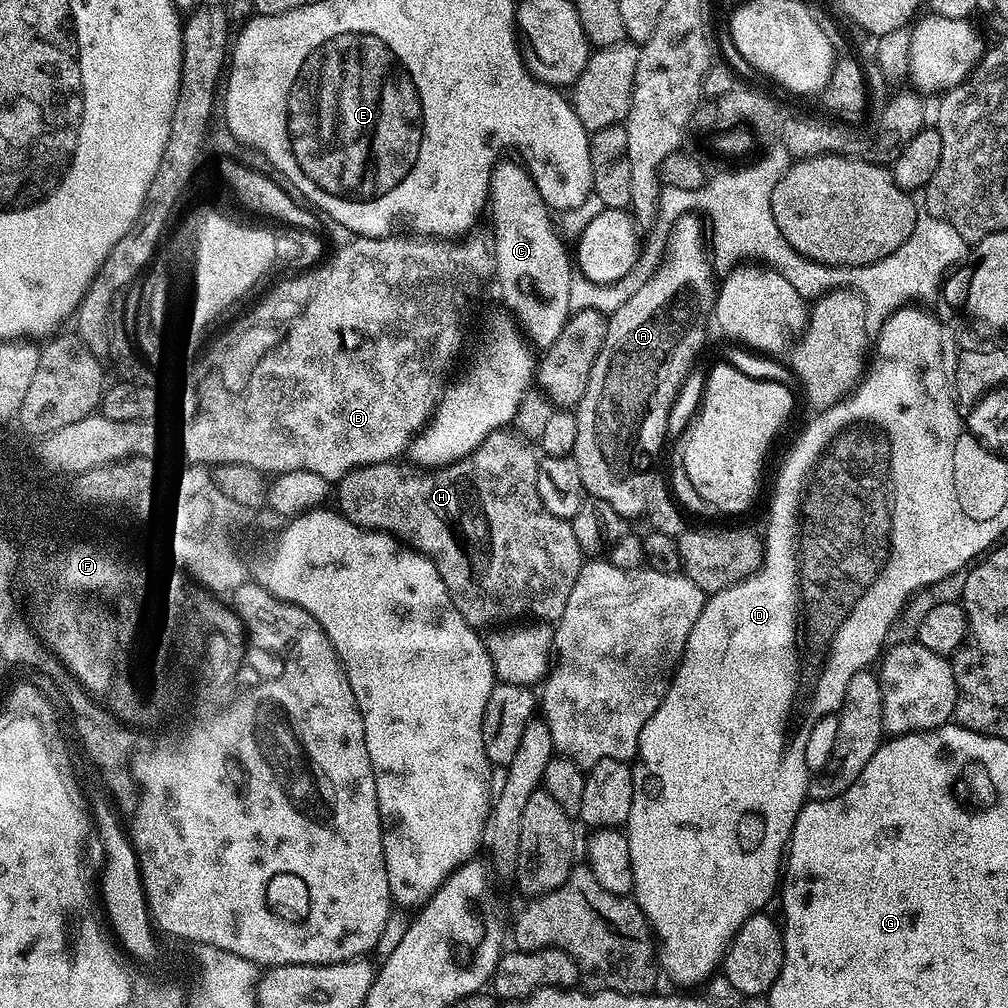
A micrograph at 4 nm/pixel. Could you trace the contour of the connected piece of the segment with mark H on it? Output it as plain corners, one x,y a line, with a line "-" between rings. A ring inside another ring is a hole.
501,430
486,437
470,454
454,461
453,464
444,465
443,468
425,470
408,462
400,463
404,462
367,464
346,473
338,482
338,488
340,488
338,511
340,515
357,524
359,528
367,528
370,532
388,532
407,547
415,548
422,555
429,556
434,562
438,574
442,574
442,582
446,582
446,590
450,590
450,598
454,602
454,606
460,611
462,618
466,618
466,622
477,630
484,630
489,626
499,625
501,622
512,622
517,618
535,618
540,622
559,621
562,610
566,610
570,590
574,590
574,582
578,582
578,574
586,563
586,556
579,548
571,523
550,514
550,510
546,510
546,506
542,506
542,498
538,498
538,466
540,461
537,449
529,441
515,431

